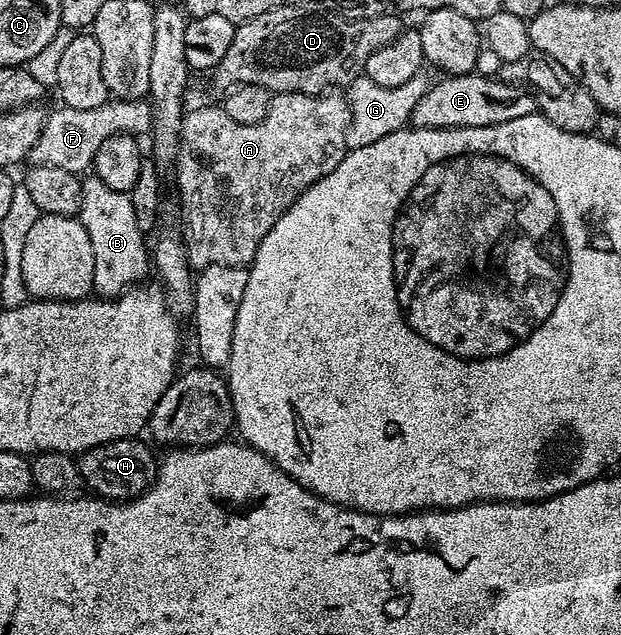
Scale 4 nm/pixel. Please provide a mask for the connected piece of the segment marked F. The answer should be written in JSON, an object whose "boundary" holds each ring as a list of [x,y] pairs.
{"boundary":[[[108,99],[101,107],[89,107],[89,111],[77,111],[68,105],[58,108],[46,114],[41,135],[29,154],[31,165],[52,165],[83,175],[94,166],[99,148],[110,137],[120,134],[147,135],[151,131],[151,102],[147,99]]]}

